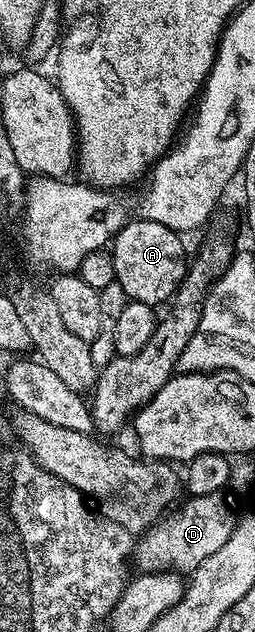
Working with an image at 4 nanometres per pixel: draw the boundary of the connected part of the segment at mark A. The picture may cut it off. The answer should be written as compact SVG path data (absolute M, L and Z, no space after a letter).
M132 218L128 223L113 236L113 242L109 250L113 269L115 270L115 282L121 285L121 289L127 294L132 303L149 303L152 305L166 304L174 296L179 288L179 283L187 273L188 260L183 260L183 243L180 232L170 231L165 225L148 219Z

